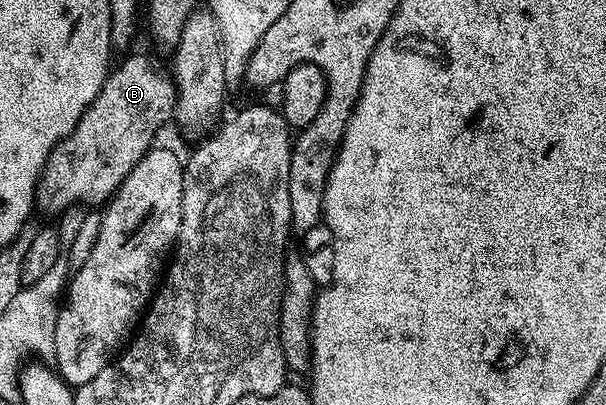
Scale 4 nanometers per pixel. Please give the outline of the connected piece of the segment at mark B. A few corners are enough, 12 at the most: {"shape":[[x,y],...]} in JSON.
{"shape":[[148,55],[115,64],[35,206],[104,205],[176,114]]}

